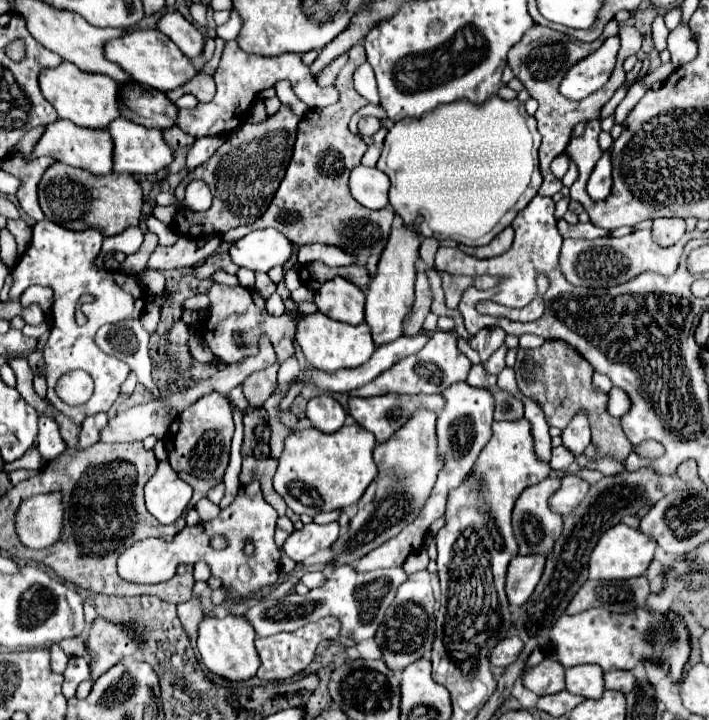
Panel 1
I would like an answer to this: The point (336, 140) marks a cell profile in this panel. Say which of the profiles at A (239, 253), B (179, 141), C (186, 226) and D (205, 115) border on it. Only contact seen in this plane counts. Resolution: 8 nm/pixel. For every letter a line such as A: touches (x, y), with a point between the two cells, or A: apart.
A: touches (263, 229)
B: apart
C: touches (277, 187)
D: touches (329, 104)

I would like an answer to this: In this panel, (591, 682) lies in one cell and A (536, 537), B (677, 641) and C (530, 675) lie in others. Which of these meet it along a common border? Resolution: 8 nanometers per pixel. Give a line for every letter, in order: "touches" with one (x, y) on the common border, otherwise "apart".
A: apart
B: touches (574, 666)
C: touches (564, 679)

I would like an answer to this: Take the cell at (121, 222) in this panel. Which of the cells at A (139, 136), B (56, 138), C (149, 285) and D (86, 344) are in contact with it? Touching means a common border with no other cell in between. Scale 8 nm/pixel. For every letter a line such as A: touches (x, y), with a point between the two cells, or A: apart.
A: touches (125, 172)
B: touches (83, 168)
C: apart
D: touches (75, 230)

